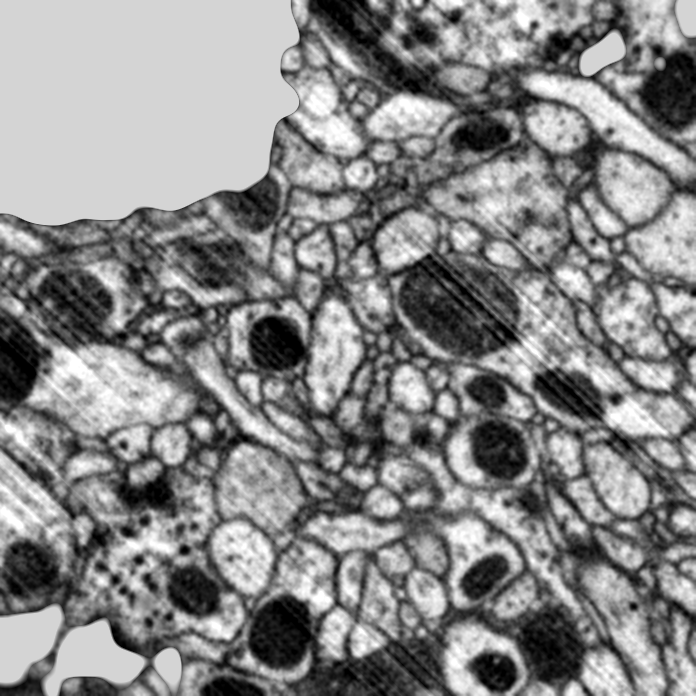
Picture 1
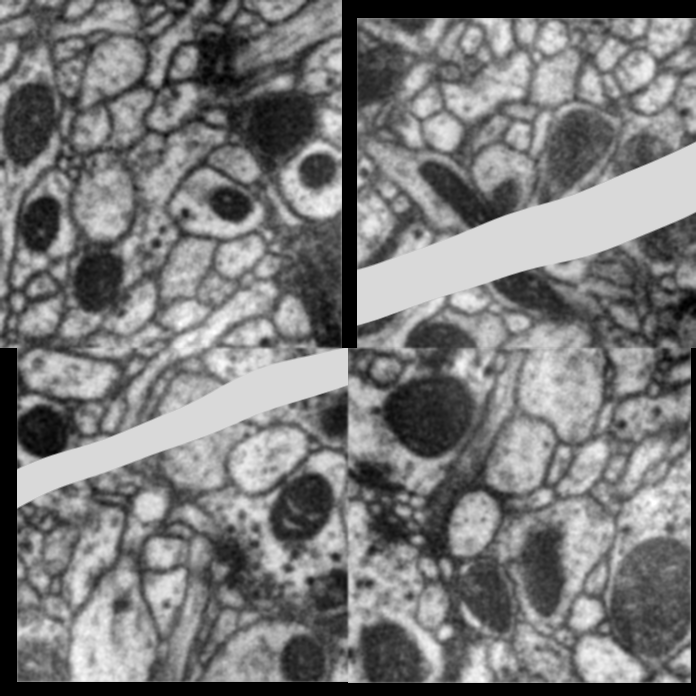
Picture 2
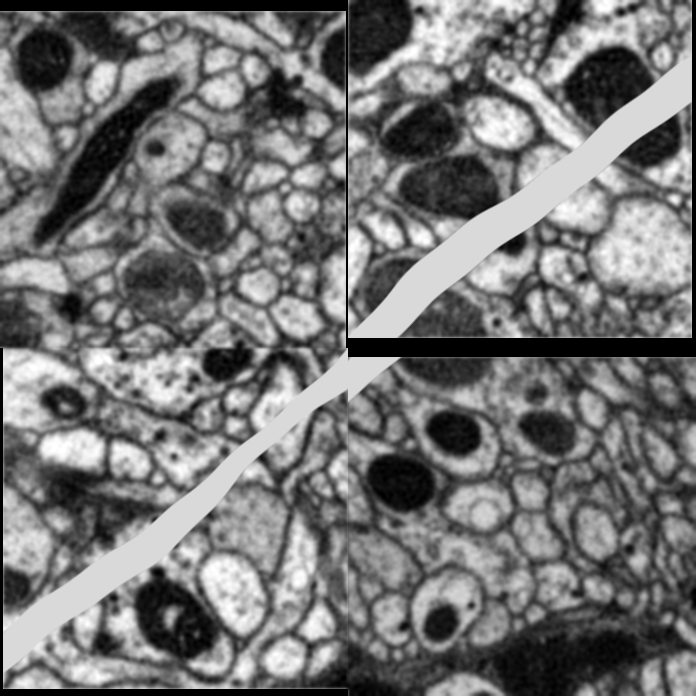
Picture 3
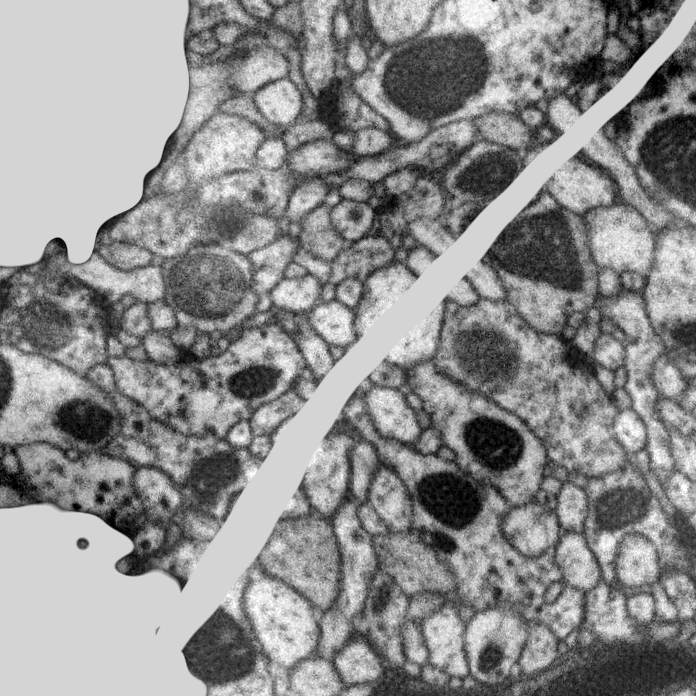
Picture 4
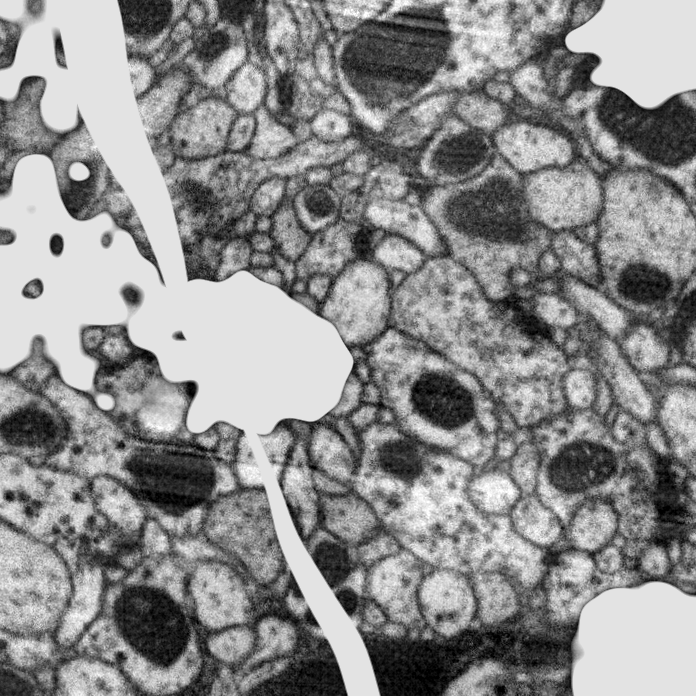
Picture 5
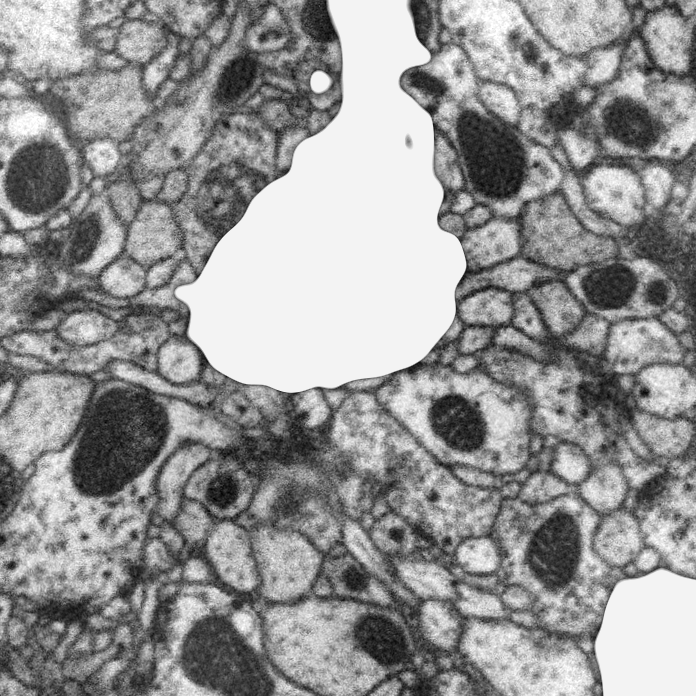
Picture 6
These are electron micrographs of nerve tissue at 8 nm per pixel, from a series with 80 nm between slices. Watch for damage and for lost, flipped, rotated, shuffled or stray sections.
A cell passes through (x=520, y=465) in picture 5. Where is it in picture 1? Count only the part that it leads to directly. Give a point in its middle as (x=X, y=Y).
(x=565, y=446)

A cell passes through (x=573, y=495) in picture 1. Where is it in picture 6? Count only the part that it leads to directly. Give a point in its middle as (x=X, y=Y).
(x=606, y=490)

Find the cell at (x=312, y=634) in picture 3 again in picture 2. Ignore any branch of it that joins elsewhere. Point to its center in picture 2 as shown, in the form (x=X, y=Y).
(x=261, y=332)

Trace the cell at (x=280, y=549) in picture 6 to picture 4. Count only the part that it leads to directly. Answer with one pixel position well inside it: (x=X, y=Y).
(x=620, y=238)

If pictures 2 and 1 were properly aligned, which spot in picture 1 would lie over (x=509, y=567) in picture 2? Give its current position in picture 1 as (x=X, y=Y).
(x=505, y=162)

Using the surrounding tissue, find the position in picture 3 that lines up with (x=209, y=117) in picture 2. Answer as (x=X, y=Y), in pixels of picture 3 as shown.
(x=540, y=606)

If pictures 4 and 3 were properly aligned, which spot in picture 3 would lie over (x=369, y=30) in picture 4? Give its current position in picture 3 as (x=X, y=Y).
(x=304, y=15)

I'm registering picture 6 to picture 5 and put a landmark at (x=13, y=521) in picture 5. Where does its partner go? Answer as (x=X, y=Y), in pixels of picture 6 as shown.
(x=504, y=3)

